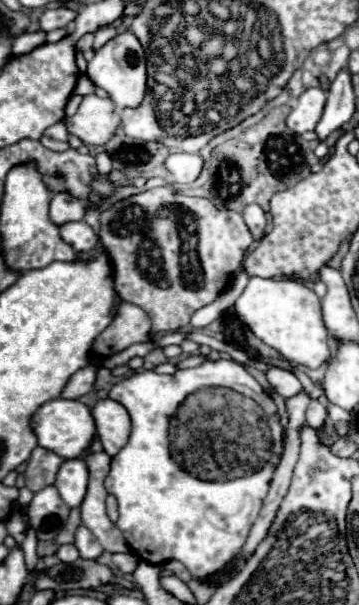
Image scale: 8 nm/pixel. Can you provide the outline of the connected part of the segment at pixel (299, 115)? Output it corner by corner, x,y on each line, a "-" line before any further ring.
307,88
293,104
289,116
287,116
287,126
297,132
303,134
307,130
313,130
315,124
319,122
321,114
323,114
323,106
325,106
325,92
321,88

